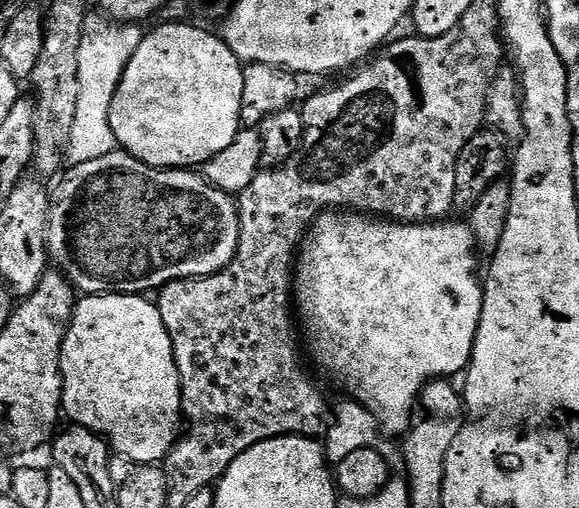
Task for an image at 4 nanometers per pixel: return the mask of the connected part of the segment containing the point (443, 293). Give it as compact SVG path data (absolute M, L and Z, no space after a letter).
M325 212L312 223L310 229L304 235L304 241L300 243L298 247L298 261L294 266L294 306L298 311L298 322L304 325L304 334L308 337L308 342L313 346L312 358L325 370L328 374L333 374L338 381L344 385L344 390L349 399L358 404L362 404L373 414L380 424L380 429L385 435L387 434L400 434L399 436L407 435L411 430L414 421L414 411L418 406L418 399L425 386L433 380L448 380L459 372L467 371L469 362L472 361L472 349L474 348L474 340L476 339L476 333L478 332L478 324L480 323L480 317L482 316L482 304L484 303L484 288L481 279L476 279L472 273L476 270L476 258L478 259L476 248L476 237L472 234L471 225L467 221L464 222L452 222L453 220L441 220L438 222L426 222L423 224L409 224L407 222L397 222L395 220L385 220L380 216L369 216L363 212Z

